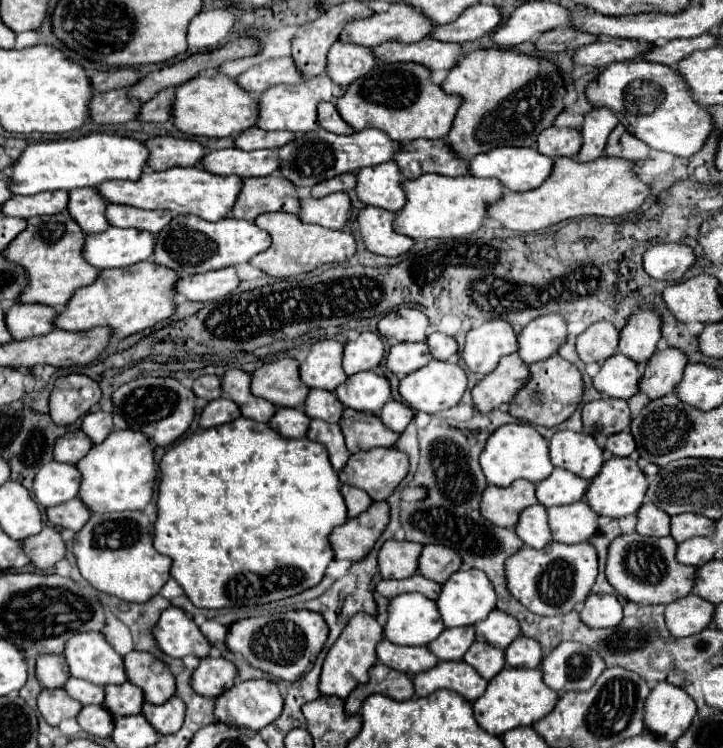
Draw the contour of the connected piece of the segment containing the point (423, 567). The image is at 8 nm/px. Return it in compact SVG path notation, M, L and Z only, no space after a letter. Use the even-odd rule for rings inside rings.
M426 545L422 549L422 555L418 557L418 573L430 581L446 583L448 577L458 571L462 559L458 553L450 551L450 547L444 545ZM448 561L448 563L446 563ZM448 565L448 567L446 567ZM448 569L448 571L446 571Z

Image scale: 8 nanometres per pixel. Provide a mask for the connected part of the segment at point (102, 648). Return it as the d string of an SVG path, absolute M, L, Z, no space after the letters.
M78 633L66 641L64 659L70 675L94 685L120 685L126 681L122 657L104 641L102 633Z

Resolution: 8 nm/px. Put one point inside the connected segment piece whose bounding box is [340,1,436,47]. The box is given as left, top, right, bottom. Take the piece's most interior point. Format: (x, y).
(400, 23)

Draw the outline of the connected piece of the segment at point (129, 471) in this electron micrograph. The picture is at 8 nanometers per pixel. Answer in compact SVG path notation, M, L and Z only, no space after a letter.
M128 429L112 431L102 443L94 445L90 453L76 463L82 475L82 487L78 499L92 513L144 509L152 499L154 479L156 479L152 453L154 449L144 433Z

